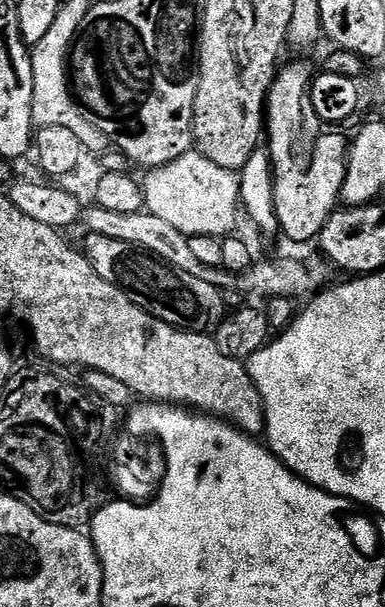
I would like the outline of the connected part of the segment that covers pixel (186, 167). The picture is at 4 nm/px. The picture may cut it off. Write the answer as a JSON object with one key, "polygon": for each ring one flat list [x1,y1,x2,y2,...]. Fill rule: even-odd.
{"polygon":[[193,151,174,159,174,163,166,163,157,169,149,169,143,174,144,209,149,213,158,215,158,219,178,227,187,237,206,235,207,237,229,236,236,225,236,220,242,217,240,204,240,178,235,172,226,167,218,167,218,163,210,163,199,151]]}

